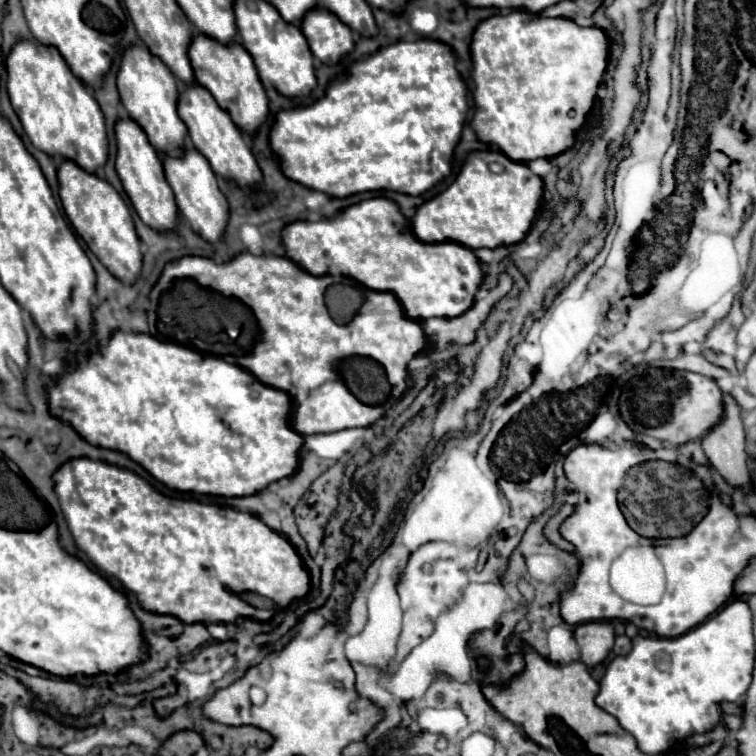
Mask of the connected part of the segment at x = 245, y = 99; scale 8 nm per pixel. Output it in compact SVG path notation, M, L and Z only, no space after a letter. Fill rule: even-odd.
M202 33L192 37L188 57L196 75L196 81L206 87L216 103L230 113L232 121L248 135L254 135L258 125L266 119L268 115L268 97L264 93L264 87L258 79L256 67L252 63L250 53L240 45L240 43L218 43L216 39L210 39Z

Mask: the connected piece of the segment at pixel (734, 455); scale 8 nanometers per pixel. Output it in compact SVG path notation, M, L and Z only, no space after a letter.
M724 393L722 399L722 419L702 437L702 449L714 469L720 471L720 475L734 487L742 489L752 489L750 487L750 471L748 471L748 461L746 461L746 451L744 451L744 429L742 429L742 419L740 419L740 409L736 399L732 399L728 393Z

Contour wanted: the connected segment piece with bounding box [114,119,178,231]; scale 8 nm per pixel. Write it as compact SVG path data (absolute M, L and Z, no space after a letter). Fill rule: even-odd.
M118 119L116 127L116 173L124 185L126 195L130 197L136 213L140 215L142 221L146 221L148 227L156 231L170 231L176 225L178 217L178 207L174 201L174 193L170 185L164 179L164 169L162 169L162 159L158 151L150 145L146 139L146 133L134 123L134 119Z

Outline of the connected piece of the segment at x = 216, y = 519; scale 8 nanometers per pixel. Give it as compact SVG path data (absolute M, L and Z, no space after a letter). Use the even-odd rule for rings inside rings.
M88 457L62 463L54 471L52 481L78 549L126 593L132 593L146 611L174 615L182 623L234 623L238 617L268 621L276 609L308 593L310 577L292 545L250 513L164 497L136 473ZM242 591L272 599L276 609L250 607L238 597Z

